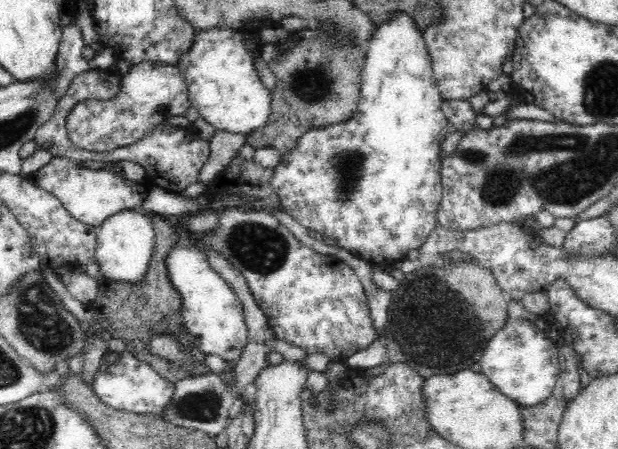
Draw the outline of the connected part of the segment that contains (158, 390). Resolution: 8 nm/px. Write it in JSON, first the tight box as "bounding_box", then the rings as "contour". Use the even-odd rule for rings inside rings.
{"bounding_box":[90,351,175,417],"contour":[[[129,351],[117,355],[117,361],[107,367],[105,363],[100,363],[100,368],[94,373],[94,379],[90,385],[95,395],[113,409],[139,415],[153,414],[158,417],[163,415],[167,405],[172,401],[175,383],[169,383],[167,379],[163,379],[147,362],[139,361]]]}

